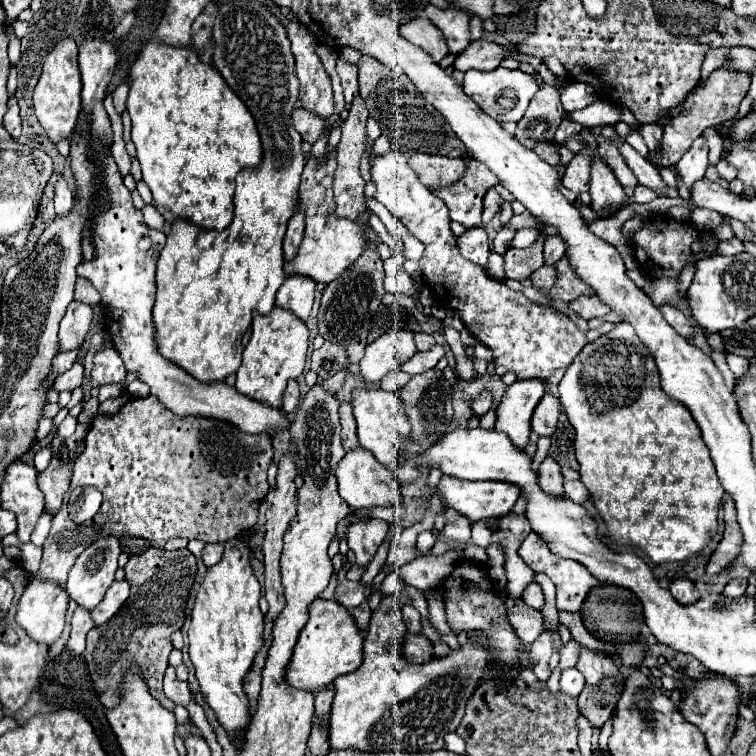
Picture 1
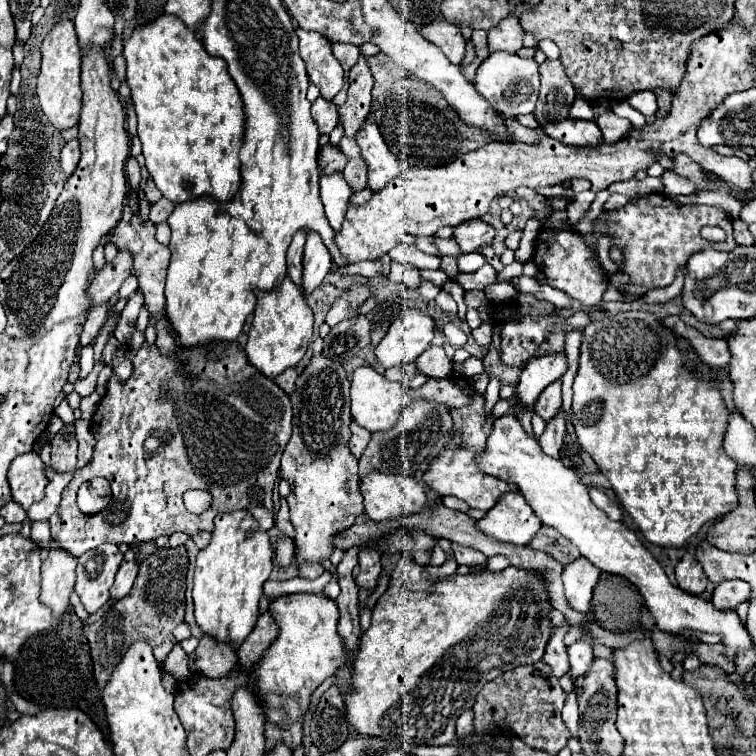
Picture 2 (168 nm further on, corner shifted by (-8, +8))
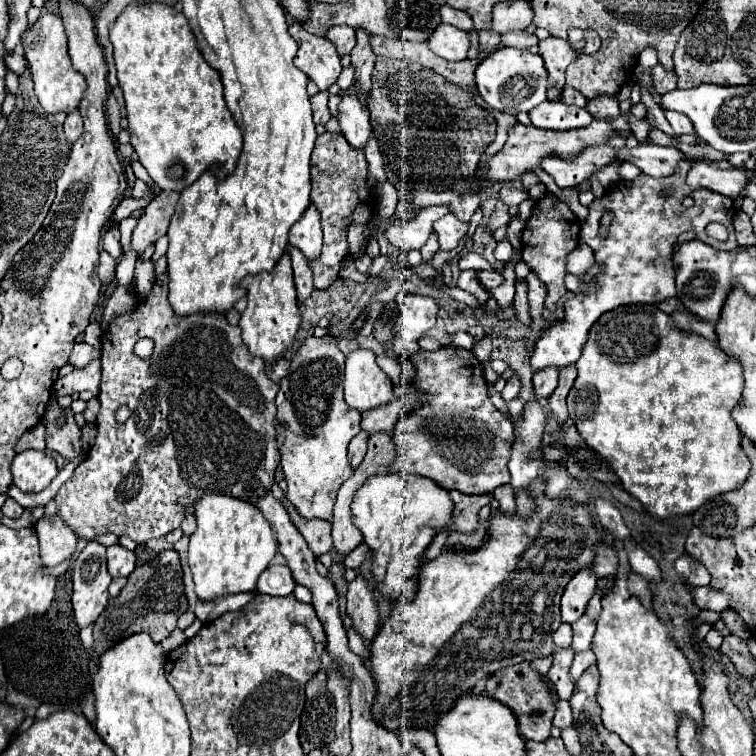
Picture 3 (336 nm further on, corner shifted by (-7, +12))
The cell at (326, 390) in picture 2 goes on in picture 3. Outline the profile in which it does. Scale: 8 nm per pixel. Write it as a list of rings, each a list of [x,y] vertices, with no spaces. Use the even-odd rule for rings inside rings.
[[[332,336],[306,338],[286,378],[280,380],[276,396],[276,438],[280,448],[280,466],[288,482],[288,502],[304,518],[332,520],[336,492],[354,470],[346,458],[350,440],[362,430],[360,412],[344,402],[344,354]]]

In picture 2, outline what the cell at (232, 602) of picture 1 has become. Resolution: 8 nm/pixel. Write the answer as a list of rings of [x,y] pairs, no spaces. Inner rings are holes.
[[[223,512],[213,520],[215,528],[211,532],[211,542],[207,548],[199,550],[193,576],[193,602],[195,602],[195,620],[205,634],[217,638],[217,642],[231,642],[235,648],[241,646],[245,636],[253,630],[259,618],[259,598],[263,594],[263,582],[273,570],[273,546],[269,534],[259,528],[257,520],[249,512]]]

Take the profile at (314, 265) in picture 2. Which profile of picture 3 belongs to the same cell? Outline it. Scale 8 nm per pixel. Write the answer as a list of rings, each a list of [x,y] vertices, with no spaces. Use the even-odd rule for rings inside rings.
[[[314,204],[304,212],[304,218],[300,218],[290,228],[290,244],[300,248],[308,260],[316,260],[320,256],[322,228],[320,228],[320,214],[314,208]]]

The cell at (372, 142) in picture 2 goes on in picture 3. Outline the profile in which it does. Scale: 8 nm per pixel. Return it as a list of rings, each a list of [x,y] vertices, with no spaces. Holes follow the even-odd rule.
[[[348,94],[342,98],[340,106],[340,116],[338,122],[342,126],[344,138],[348,140],[348,144],[356,150],[364,150],[366,142],[372,138],[372,124],[370,124],[370,112],[366,106],[362,106],[362,102],[354,96]]]

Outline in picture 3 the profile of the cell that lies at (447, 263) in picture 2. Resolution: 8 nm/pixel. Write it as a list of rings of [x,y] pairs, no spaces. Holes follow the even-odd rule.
[[[446,214],[434,222],[434,230],[440,240],[440,250],[454,250],[460,244],[460,240],[468,236],[470,222],[462,222],[454,214]]]

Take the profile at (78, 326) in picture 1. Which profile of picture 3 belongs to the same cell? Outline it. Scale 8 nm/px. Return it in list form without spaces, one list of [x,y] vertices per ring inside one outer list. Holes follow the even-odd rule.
[[[160,192],[148,206],[144,216],[138,220],[134,232],[132,232],[132,248],[138,254],[146,250],[146,246],[154,244],[160,236],[166,234],[170,216],[174,212],[174,206],[178,202],[178,192]]]

